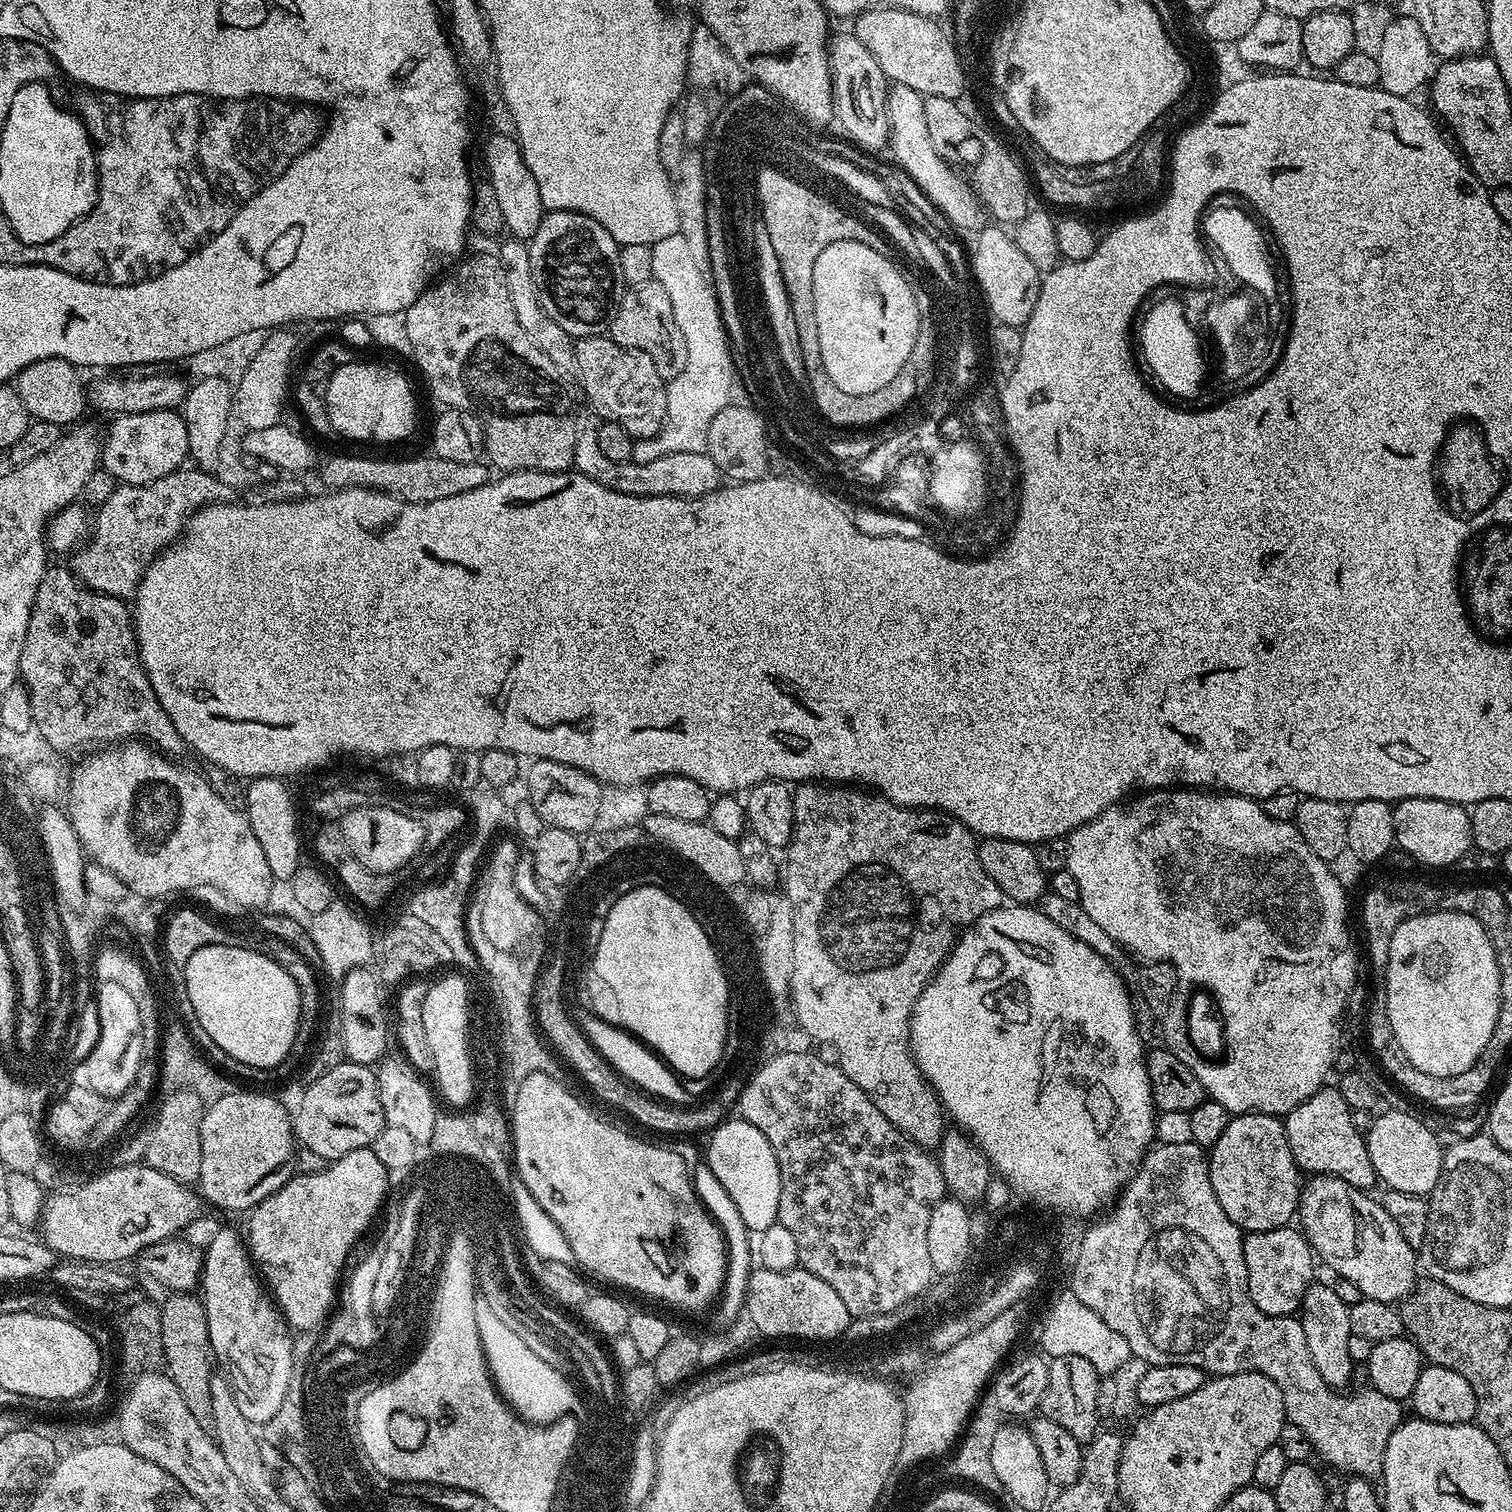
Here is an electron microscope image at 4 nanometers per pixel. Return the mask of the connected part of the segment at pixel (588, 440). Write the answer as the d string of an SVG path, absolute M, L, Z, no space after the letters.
M588 420L579 421L576 428L573 467L575 471L593 478L600 485L615 492L638 497L680 496L698 497L715 492L721 487L722 477L714 460L705 452L666 454L654 458L651 462L634 463L632 461L614 462L601 451L598 443L598 427Z

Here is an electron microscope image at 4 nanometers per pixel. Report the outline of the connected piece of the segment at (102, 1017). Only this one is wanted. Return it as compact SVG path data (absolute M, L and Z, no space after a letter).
M103 982L95 989L94 1000L99 1020L98 1037L92 1053L85 1055L79 1065L80 1076L92 1080L95 1090L103 1093L120 1092L136 1081L140 1065L145 1063L144 1027L138 1014L138 1005L130 993L118 986L118 982Z

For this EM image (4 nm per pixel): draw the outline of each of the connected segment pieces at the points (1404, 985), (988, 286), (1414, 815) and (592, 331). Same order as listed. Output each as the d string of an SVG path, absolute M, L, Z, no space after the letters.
M1429 910L1406 918L1390 941L1389 960L1384 976L1385 984L1382 985L1386 1010L1390 1018L1390 1030L1394 1030L1394 1038L1406 1054L1406 1058L1422 1074L1434 1074L1438 1078L1446 1078L1454 1074L1462 1074L1462 1070L1470 1070L1470 1066L1476 1064L1477 1058L1486 1050L1486 1042L1490 1042L1490 1034L1494 1034L1494 1026L1498 1022L1498 1006L1500 1005L1500 967L1496 961L1496 945L1492 943L1492 937L1487 930L1469 912L1450 912L1447 910Z
M984 226L975 233L976 245L970 248L970 272L991 319L1023 329L1030 314L1034 314L1034 302L1038 302L1042 273L1034 266L1034 262L1030 262L1030 258L1026 258L1026 254L1022 254L1022 250L1018 250L1015 239L1009 233L1007 236L1003 227L992 227L996 228Z
M1410 798L1393 807L1392 817L1398 848L1420 864L1429 864L1432 868L1454 866L1474 846L1470 812L1463 804L1434 798Z
M545 211L542 222L527 247L530 266L533 267L534 285L537 286L538 298L546 314L573 338L607 333L626 291L620 265L621 245L617 244L610 230L606 230L606 226L594 222L594 218L586 214Z

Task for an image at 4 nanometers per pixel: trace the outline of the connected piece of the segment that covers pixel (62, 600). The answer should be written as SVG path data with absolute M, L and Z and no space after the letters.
M50 566L42 574L42 582L38 582L38 594L34 594L34 606L30 614L30 626L26 626L26 642L22 642L22 658L20 659L19 679L23 681L24 688L29 694L30 709L33 711L33 722L37 724L38 730L42 732L46 741L57 754L72 756L75 752L80 754L91 754L101 746L116 746L121 742L143 742L165 754L176 758L180 751L185 751L184 739L174 730L170 722L170 714L162 710L162 702L158 702L158 694L154 694L154 686L150 686L150 678L140 661L140 651L136 645L136 629L134 627L134 616L123 599L119 596L107 596L104 592L95 592L93 588L85 588L76 575L72 573L71 567L56 568Z

